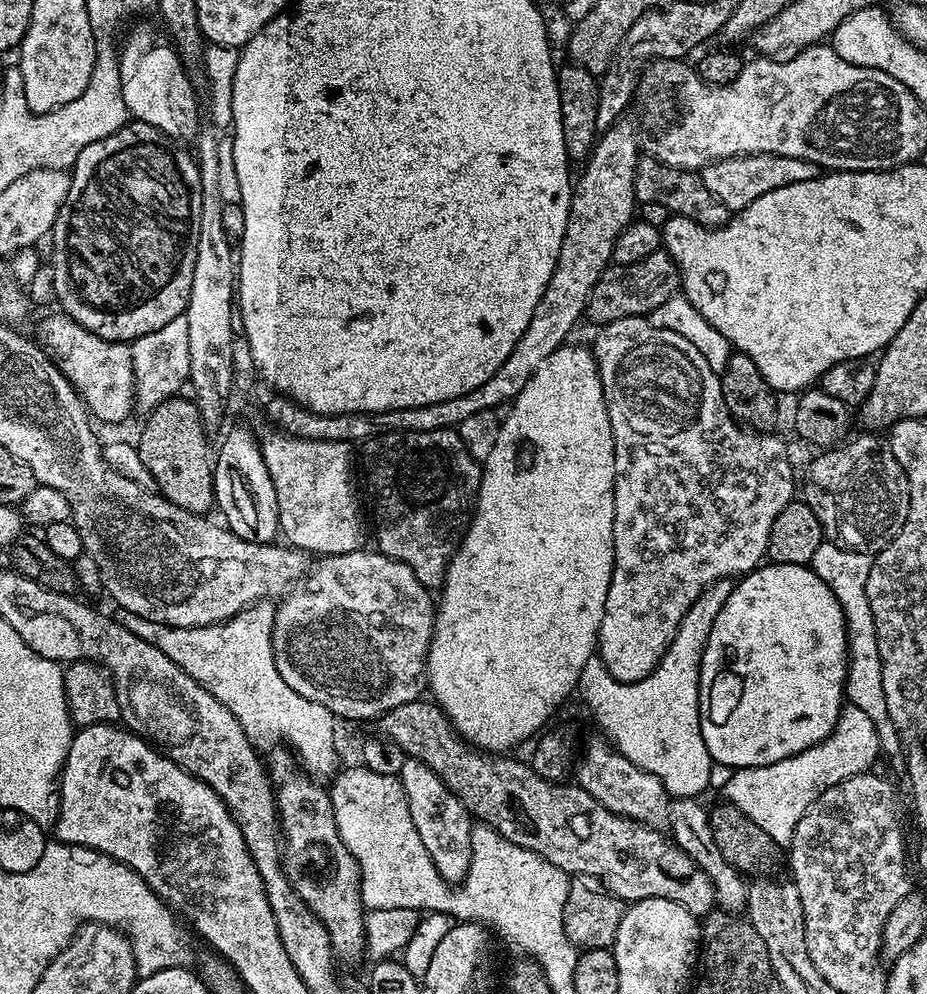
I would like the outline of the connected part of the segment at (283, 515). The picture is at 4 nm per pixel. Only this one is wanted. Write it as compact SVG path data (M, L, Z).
M271 430L258 436L258 447L274 482L280 532L291 547L323 558L355 552L360 544L360 504L352 485L352 452L349 442L303 440Z

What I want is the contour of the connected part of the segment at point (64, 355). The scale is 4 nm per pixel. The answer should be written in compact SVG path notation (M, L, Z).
M53 312L53 316L46 317L40 324L44 331L43 347L61 374L76 389L91 419L102 422L122 422L129 419L136 404L136 375L131 347L118 340L98 338L98 334L90 334L86 326L78 326L78 322L70 319L65 312Z

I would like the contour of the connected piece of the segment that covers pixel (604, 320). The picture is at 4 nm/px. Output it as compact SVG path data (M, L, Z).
M661 250L650 254L644 270L643 276L636 266L612 264L605 268L598 282L594 282L594 290L590 290L590 298L584 307L587 319L592 319L596 326L603 326L627 316L647 317L648 313L662 306L666 298L677 295L682 284L680 272L667 252Z

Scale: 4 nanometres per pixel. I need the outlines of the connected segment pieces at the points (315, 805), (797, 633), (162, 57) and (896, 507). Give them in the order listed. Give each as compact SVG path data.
M276 750L271 755L270 779L276 793L284 845L284 869L290 884L302 902L306 902L306 906L310 906L313 914L326 926L333 953L341 961L356 960L360 955L363 957L366 952L366 909L360 900L360 867L338 834L329 789L301 770L291 751Z
M768 562L747 573L733 587L730 598L726 598L726 606L722 606L722 611L714 622L714 630L710 630L710 638L706 642L700 663L700 725L706 750L710 750L713 761L717 765L725 764L728 770L770 766L773 760L790 758L795 752L801 752L822 742L824 737L834 730L840 717L839 711L846 703L844 683L848 673L847 639L842 606L838 606L838 598L834 598L830 586L826 586L826 582L822 582L822 578L818 578L818 574L812 571L811 567Z
M140 28L122 44L120 57L120 89L124 105L139 123L149 124L177 142L195 141L201 131L200 104L192 89L192 80L184 73L181 53L171 43L156 40L156 36Z
M864 435L868 436L849 439L816 454L804 476L802 500L814 510L814 518L831 543L875 554L902 530L910 510L910 490L904 467L887 443L876 437L879 435Z

